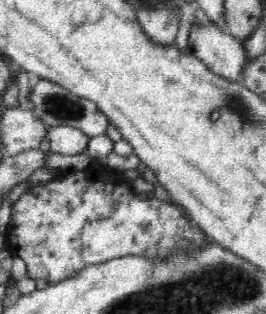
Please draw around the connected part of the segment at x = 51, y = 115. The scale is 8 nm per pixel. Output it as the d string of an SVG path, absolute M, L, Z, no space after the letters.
M32 78L31 86L30 96L24 105L48 127L71 126L81 130L90 138L106 133L106 128L110 123L109 118L91 100L76 96L68 89L48 79Z

